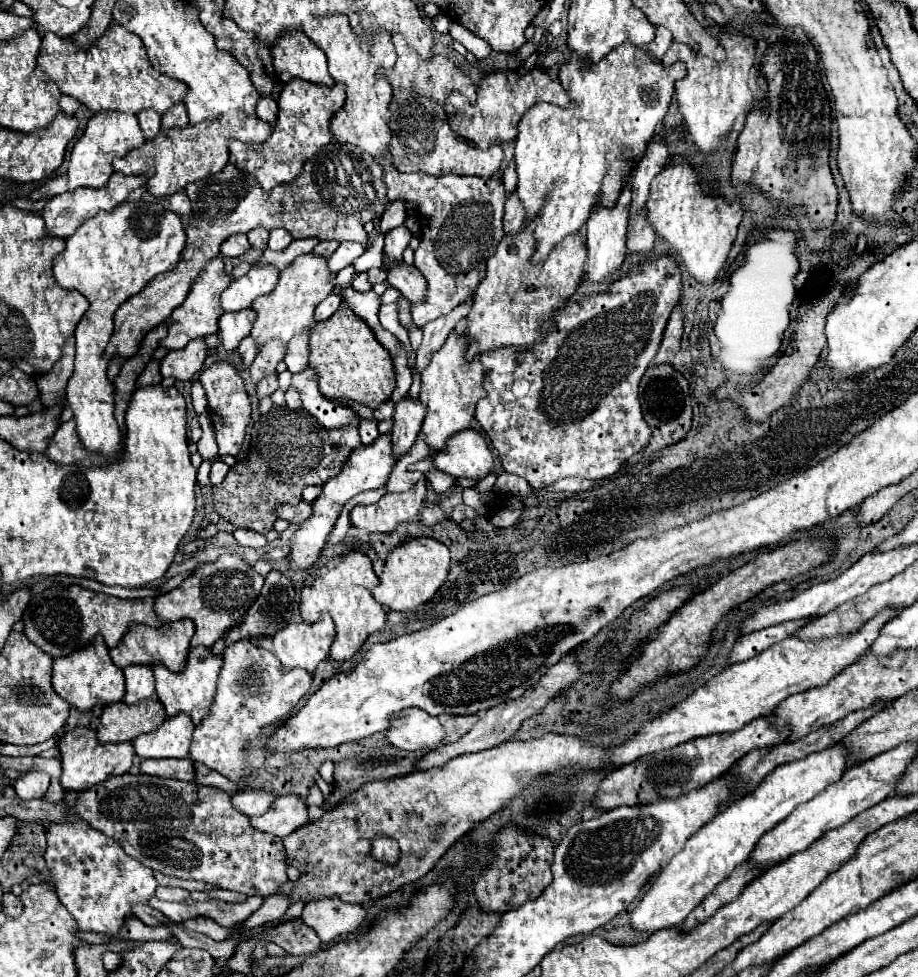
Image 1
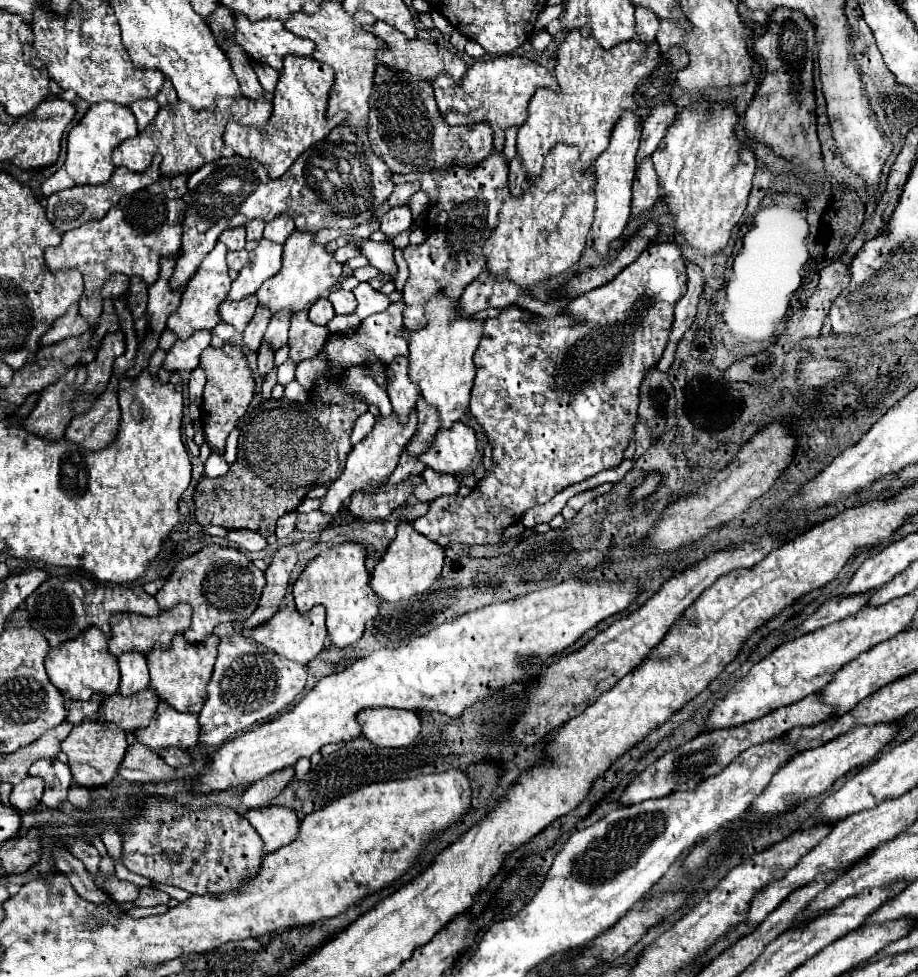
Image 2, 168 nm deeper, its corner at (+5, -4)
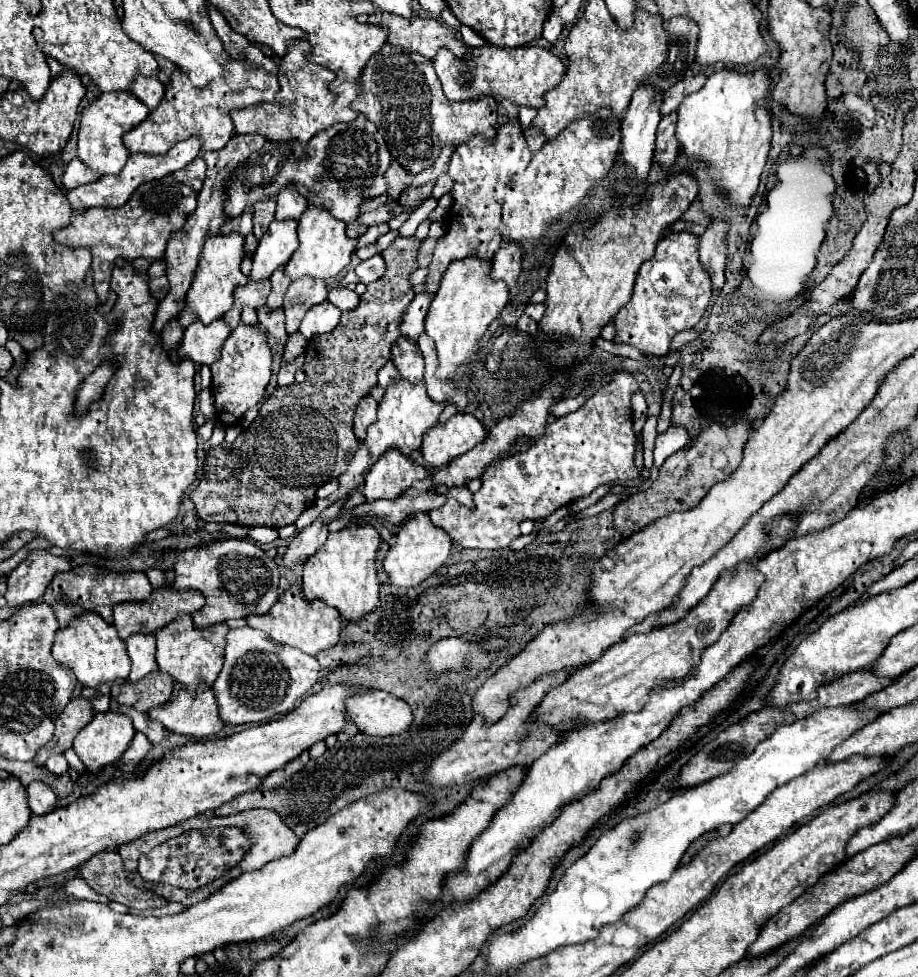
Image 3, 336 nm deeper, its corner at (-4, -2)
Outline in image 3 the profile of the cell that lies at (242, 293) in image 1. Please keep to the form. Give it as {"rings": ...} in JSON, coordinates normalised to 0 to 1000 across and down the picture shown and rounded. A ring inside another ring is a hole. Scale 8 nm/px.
{"rings":[[[297,225],[276,260],[276,274],[271,287],[286,289],[295,285],[295,280],[302,274],[310,272],[317,266],[321,256],[324,256],[324,227]]]}

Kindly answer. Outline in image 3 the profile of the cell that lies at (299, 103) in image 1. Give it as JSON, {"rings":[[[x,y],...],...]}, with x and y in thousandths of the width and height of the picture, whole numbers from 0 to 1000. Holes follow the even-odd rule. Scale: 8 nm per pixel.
{"rings":[[[317,41],[317,45],[313,47],[313,55],[308,57],[302,76],[306,92],[302,94],[297,106],[252,113],[258,137],[282,137],[293,145],[326,145],[328,149],[334,149],[334,145],[345,135],[356,133],[367,125],[385,125],[391,119],[391,115],[382,113],[382,104],[389,98],[385,86],[374,86],[367,94],[361,94],[358,86],[365,82],[365,74],[341,66],[334,59],[339,53],[337,49],[339,47],[334,41]]]}

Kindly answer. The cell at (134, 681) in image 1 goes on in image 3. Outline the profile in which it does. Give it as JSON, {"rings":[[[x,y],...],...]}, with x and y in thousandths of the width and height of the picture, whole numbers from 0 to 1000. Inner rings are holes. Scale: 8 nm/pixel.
{"rings":[[[143,651],[143,655],[136,655],[138,669],[143,673],[143,690],[141,696],[149,698],[162,688],[171,686],[169,676],[169,651]]]}

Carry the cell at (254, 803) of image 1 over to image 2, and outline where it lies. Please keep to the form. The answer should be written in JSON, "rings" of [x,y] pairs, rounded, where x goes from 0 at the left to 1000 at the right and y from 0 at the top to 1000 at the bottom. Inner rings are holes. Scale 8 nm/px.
{"rings":[[[314,784],[312,788],[303,788],[303,790],[285,796],[285,798],[272,802],[264,815],[266,825],[268,827],[292,825],[296,821],[296,817],[301,817],[312,807],[312,802],[318,798],[318,794],[320,794],[320,786]]]}

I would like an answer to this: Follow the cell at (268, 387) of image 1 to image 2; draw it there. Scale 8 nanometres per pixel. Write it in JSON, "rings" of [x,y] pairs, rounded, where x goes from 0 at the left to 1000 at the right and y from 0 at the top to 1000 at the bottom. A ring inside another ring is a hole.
{"rings":[[[285,350],[285,354],[281,356],[281,379],[283,383],[292,383],[298,377],[298,356],[290,354],[290,350]]]}

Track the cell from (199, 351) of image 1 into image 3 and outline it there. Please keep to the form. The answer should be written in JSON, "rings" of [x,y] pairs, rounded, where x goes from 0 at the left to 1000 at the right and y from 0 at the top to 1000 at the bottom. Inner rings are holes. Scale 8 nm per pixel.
{"rings":[[[212,328],[206,336],[202,336],[202,344],[193,358],[195,366],[206,366],[212,373],[232,373],[241,364],[241,354],[252,342],[245,328],[234,328],[228,334],[217,332]]]}

